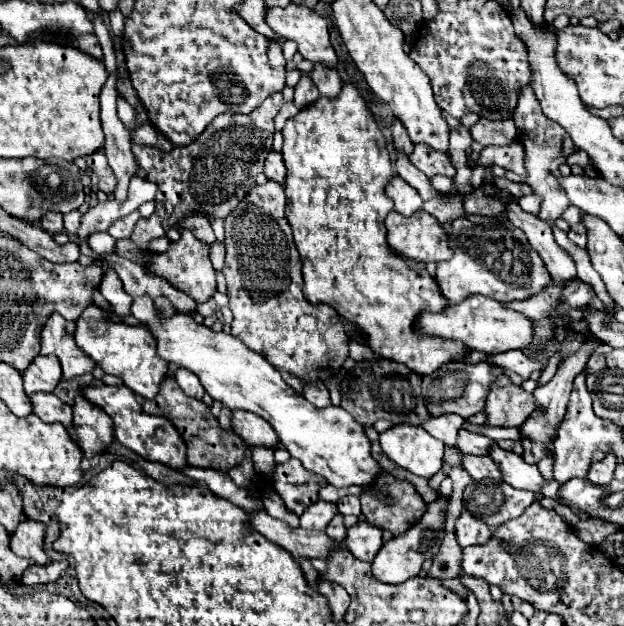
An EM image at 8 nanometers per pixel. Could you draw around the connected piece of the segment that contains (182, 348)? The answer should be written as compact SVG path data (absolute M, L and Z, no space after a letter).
M150 296L134 298L130 314L154 336L156 352L170 364L194 372L204 390L220 400L230 410L246 410L264 418L278 434L284 448L298 458L310 472L320 474L328 484L344 488L350 484L370 486L382 472L370 454L370 440L366 438L362 424L358 424L344 408L328 406L316 408L298 396L280 376L280 372L268 364L268 360L250 350L242 340L214 332L212 328L198 324L188 314L174 314L164 318L154 306Z

